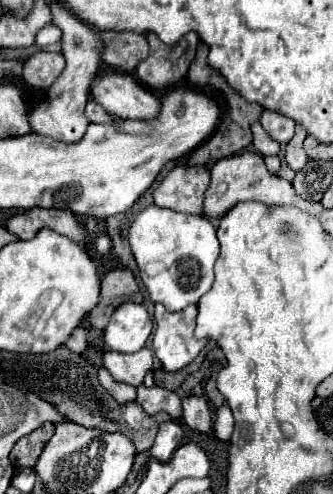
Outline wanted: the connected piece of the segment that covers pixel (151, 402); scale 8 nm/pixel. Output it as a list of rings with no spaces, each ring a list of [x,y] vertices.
[[[141,384],[137,388],[137,400],[135,400],[147,414],[157,414],[157,412],[167,412],[171,414],[175,420],[181,418],[181,398],[171,392],[165,390],[161,386],[151,386],[147,388],[145,384]]]

